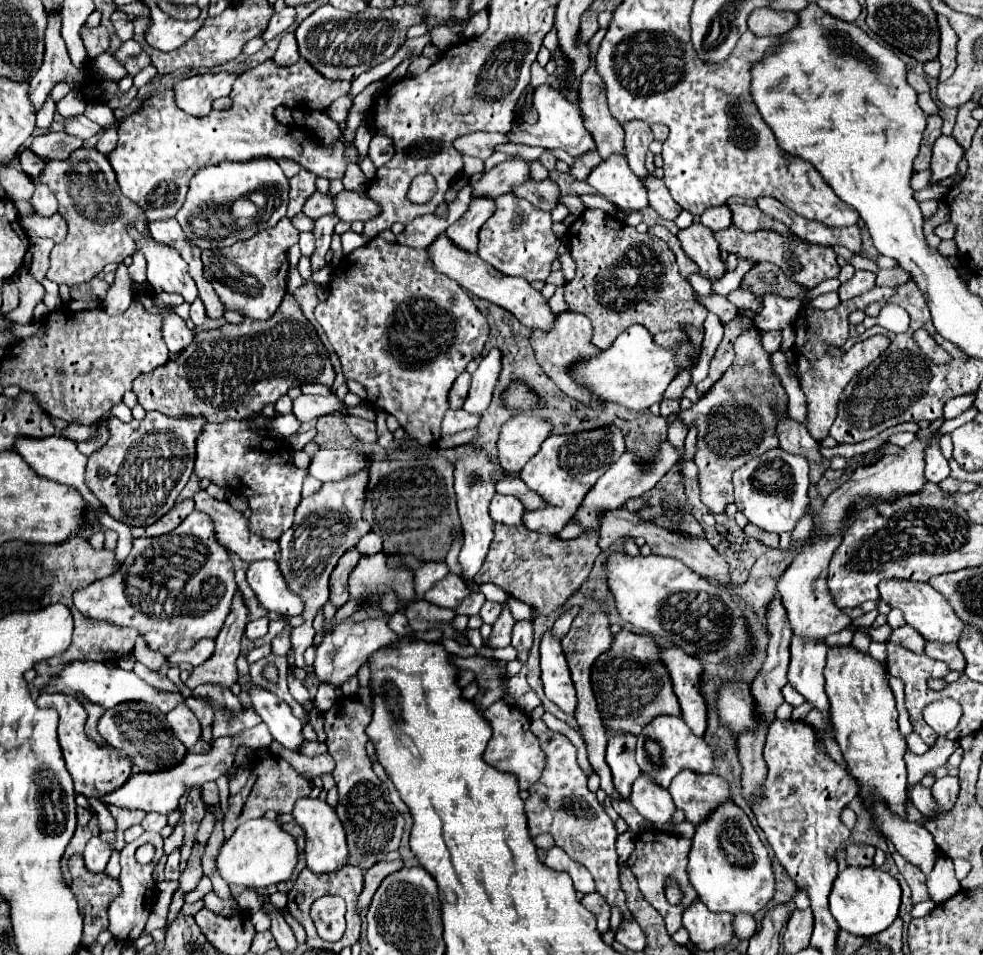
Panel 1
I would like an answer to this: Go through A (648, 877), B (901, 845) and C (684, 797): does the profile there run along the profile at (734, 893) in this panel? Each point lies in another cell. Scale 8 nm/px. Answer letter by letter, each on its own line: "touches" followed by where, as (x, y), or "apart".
A: touches (687, 871)
B: apart
C: touches (714, 812)

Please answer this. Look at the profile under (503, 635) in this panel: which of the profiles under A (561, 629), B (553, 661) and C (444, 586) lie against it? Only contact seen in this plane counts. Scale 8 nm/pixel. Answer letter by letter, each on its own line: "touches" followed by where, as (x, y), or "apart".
A: apart
B: apart
C: apart

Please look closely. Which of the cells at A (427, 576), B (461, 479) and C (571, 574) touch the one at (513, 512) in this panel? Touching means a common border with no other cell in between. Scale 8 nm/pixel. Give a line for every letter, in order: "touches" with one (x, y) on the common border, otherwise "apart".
A: apart
B: touches (489, 511)
C: touches (508, 524)

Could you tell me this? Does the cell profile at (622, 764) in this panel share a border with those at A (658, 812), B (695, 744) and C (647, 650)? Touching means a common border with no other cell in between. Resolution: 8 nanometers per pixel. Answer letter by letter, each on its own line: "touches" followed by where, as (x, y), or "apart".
A: touches (632, 786)
B: touches (635, 757)
C: touches (623, 732)

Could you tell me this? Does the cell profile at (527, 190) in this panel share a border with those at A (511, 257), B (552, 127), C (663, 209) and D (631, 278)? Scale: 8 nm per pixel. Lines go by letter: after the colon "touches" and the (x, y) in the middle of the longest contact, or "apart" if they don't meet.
A: touches (530, 202)
B: apart
C: apart
D: apart

